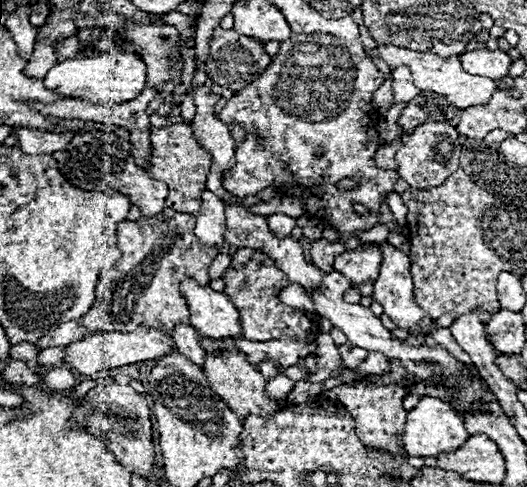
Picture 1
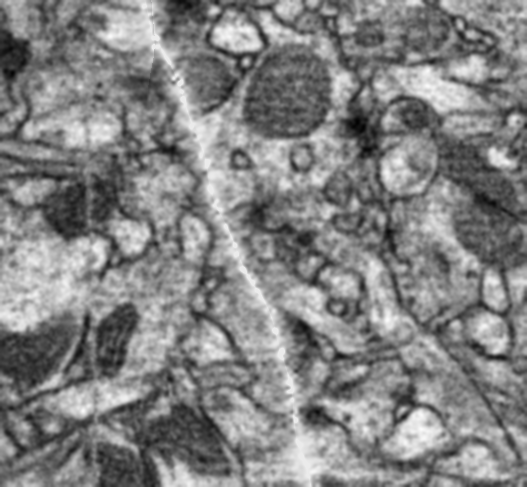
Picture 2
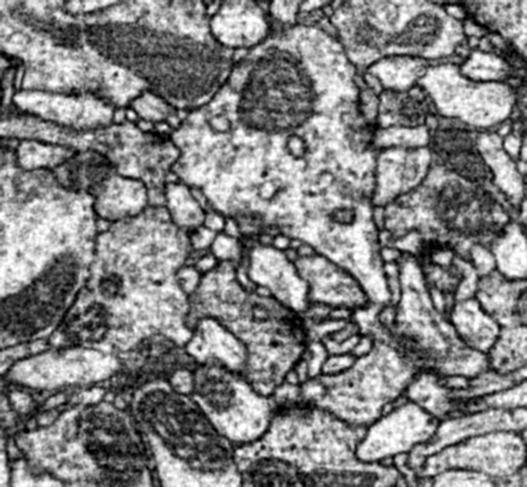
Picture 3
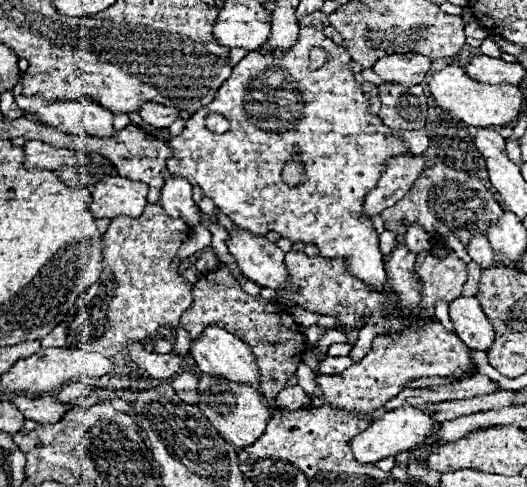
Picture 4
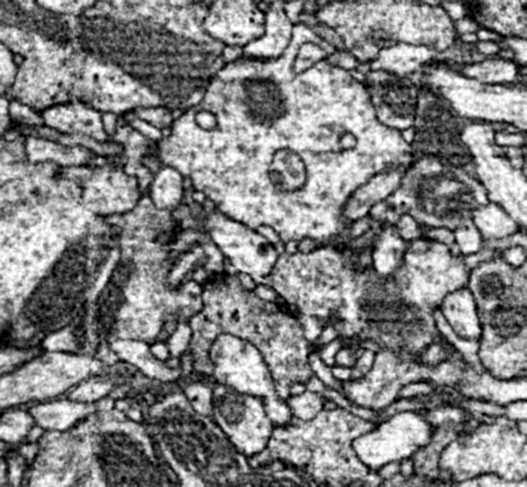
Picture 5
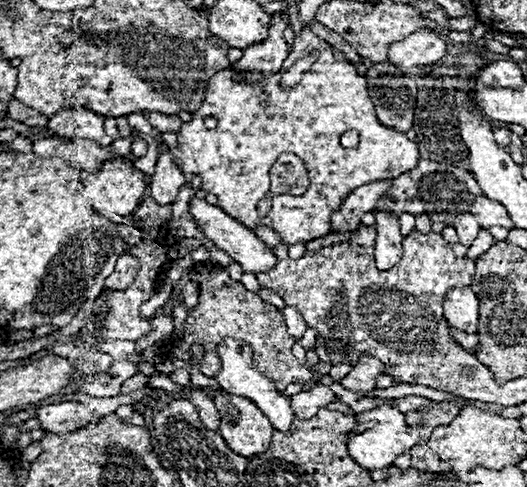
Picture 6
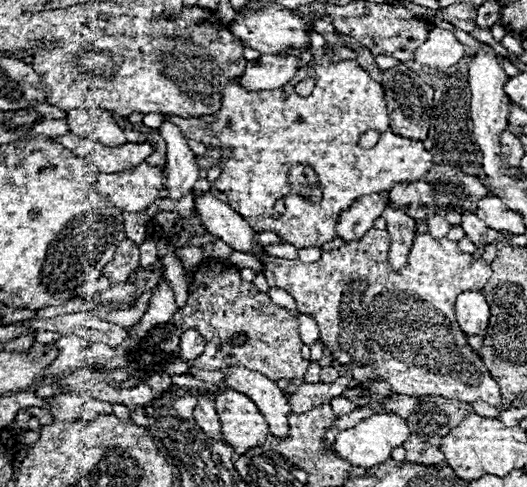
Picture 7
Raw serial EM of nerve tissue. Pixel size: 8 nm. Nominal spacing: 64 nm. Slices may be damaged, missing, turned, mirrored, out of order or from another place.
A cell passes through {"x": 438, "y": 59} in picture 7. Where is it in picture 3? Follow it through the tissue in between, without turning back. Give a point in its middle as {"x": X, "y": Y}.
{"x": 398, "y": 74}

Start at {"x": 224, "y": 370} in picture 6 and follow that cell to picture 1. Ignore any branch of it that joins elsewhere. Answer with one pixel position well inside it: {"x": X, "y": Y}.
{"x": 213, "y": 313}

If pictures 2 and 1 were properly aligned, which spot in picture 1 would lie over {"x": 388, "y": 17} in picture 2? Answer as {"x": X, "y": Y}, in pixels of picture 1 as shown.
{"x": 416, "y": 9}

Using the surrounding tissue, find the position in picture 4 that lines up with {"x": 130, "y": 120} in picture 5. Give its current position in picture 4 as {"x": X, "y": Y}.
{"x": 139, "y": 124}

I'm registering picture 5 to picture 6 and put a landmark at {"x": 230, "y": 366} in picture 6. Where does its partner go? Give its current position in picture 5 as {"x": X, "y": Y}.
{"x": 233, "y": 365}

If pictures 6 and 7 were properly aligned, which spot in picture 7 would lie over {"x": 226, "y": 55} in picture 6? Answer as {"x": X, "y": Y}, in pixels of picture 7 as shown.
{"x": 244, "y": 56}

